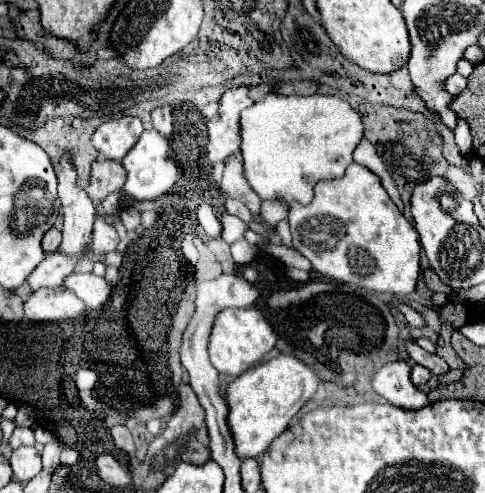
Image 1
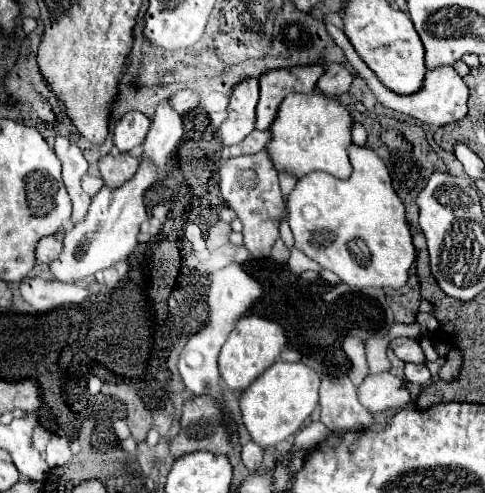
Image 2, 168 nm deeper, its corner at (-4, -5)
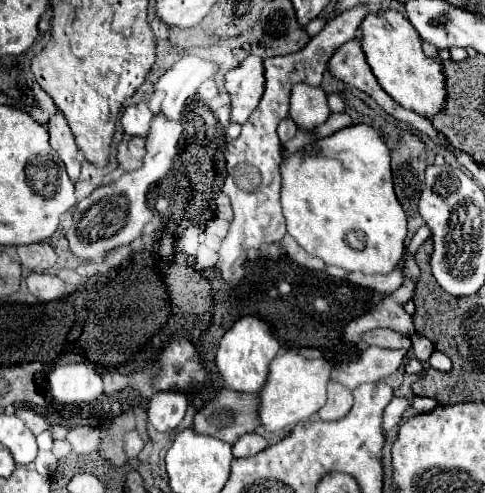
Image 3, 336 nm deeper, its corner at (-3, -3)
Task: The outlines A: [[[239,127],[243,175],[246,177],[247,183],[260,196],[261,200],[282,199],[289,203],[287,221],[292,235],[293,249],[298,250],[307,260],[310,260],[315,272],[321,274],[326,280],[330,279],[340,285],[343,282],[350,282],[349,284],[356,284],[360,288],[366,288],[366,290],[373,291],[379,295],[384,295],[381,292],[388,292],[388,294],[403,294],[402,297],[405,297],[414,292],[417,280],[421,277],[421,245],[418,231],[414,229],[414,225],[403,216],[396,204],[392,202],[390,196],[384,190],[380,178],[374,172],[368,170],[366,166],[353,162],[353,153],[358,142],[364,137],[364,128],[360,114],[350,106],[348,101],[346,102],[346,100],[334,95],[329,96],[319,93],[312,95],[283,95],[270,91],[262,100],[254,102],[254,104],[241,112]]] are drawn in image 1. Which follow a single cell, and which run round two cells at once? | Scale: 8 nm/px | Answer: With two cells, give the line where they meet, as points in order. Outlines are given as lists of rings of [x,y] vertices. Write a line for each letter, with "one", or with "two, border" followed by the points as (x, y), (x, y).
A: two, border (352, 161), (340, 177), (318, 180), (312, 187), (308, 203), (294, 200), (289, 203)

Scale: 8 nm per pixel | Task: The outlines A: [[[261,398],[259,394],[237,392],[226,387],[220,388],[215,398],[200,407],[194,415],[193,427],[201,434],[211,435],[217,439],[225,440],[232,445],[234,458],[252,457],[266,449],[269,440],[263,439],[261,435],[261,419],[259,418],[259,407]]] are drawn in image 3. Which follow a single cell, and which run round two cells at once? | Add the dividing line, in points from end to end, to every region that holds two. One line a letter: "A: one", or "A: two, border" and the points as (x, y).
A: two, border (258, 431), (242, 433), (232, 446)

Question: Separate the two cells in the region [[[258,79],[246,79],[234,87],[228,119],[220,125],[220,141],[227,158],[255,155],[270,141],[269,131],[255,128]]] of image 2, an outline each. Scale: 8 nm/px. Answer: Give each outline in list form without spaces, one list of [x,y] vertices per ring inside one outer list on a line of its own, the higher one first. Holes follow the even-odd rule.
[[[246,79],[234,87],[228,105],[228,119],[220,125],[224,149],[241,144],[254,131],[258,103],[258,79]]]
[[[254,128],[254,131],[252,131],[250,135],[246,136],[241,144],[225,148],[225,157],[234,158],[242,155],[255,155],[255,153],[265,149],[270,138],[271,136],[269,131],[260,131],[259,129]]]

